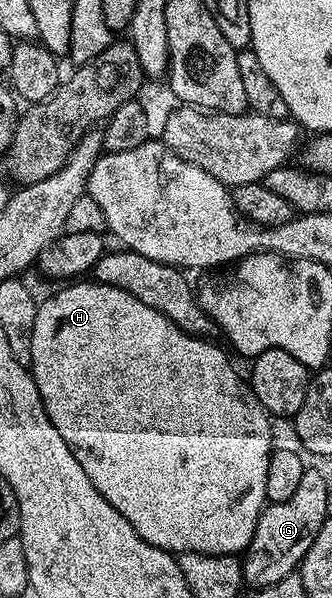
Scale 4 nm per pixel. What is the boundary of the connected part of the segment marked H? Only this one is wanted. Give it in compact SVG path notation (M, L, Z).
M83 279L60 289L63 289L60 293L53 294L47 302L39 305L33 323L29 372L35 378L35 386L41 395L43 406L53 427L57 427L61 439L65 439L77 463L81 463L81 471L89 475L93 487L97 487L101 496L127 520L133 527L133 531L137 531L137 535L145 543L158 549L165 549L172 555L180 553L242 554L254 537L259 514L267 501L265 475L269 475L269 459L273 452L272 418L263 404L256 399L250 384L244 378L242 381L238 371L231 366L231 361L227 358L228 350L218 349L220 347L218 344L182 333L173 322L165 319L165 315L153 311L153 307L145 307L141 299L133 299L133 295L117 287Z

